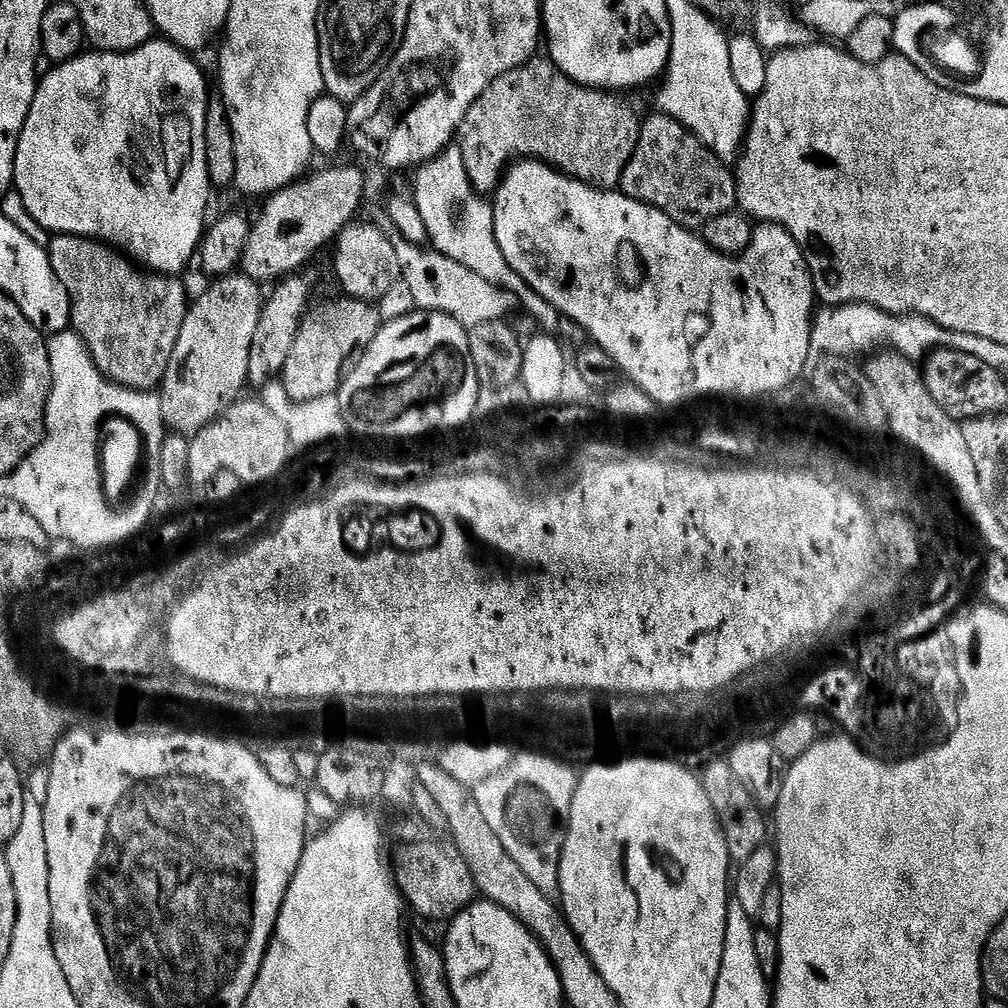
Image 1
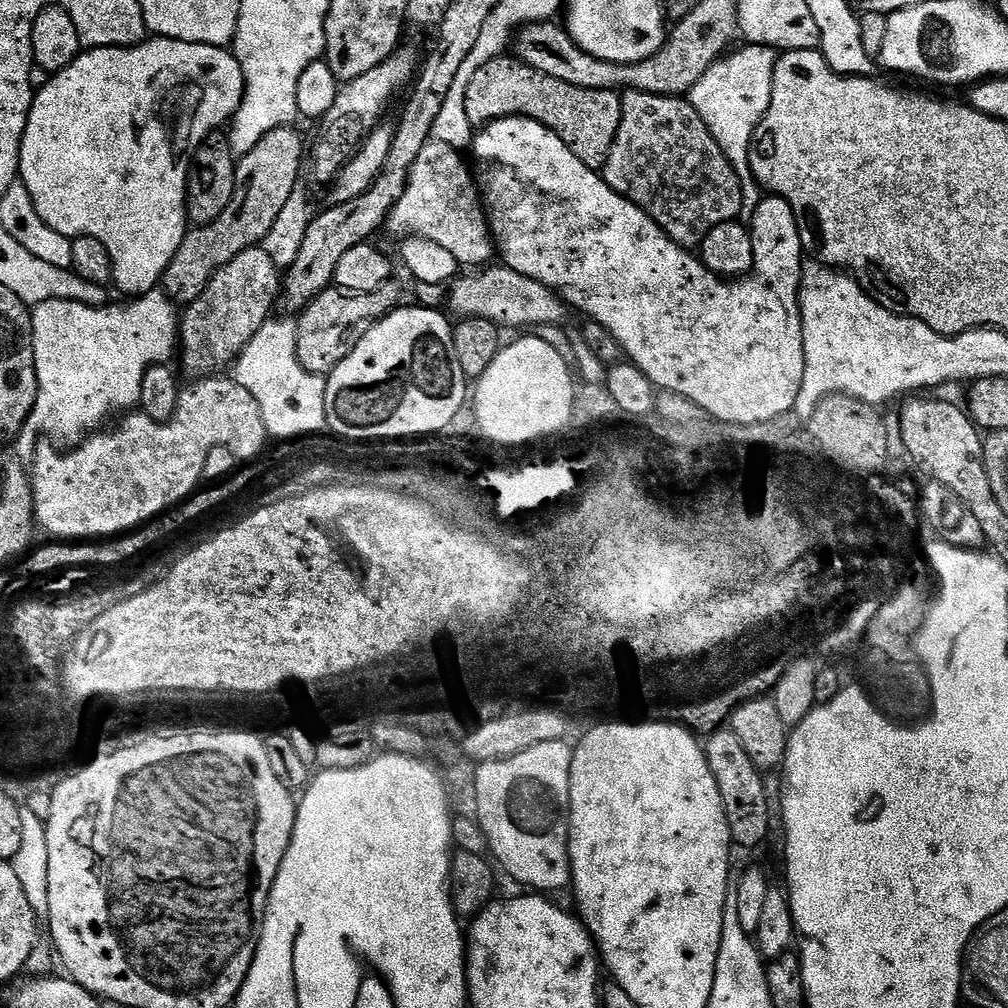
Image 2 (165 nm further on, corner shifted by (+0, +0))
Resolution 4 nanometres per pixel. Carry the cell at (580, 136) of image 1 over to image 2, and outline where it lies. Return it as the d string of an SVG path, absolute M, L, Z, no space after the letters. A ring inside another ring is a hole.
M512 54L486 62L486 66L470 78L470 87L466 90L466 114L473 122L499 120L502 116L531 116L554 130L554 134L558 134L586 166L597 170L603 169L622 122L622 106L616 92L570 86L570 82L550 78L550 74L534 70L534 66Z

